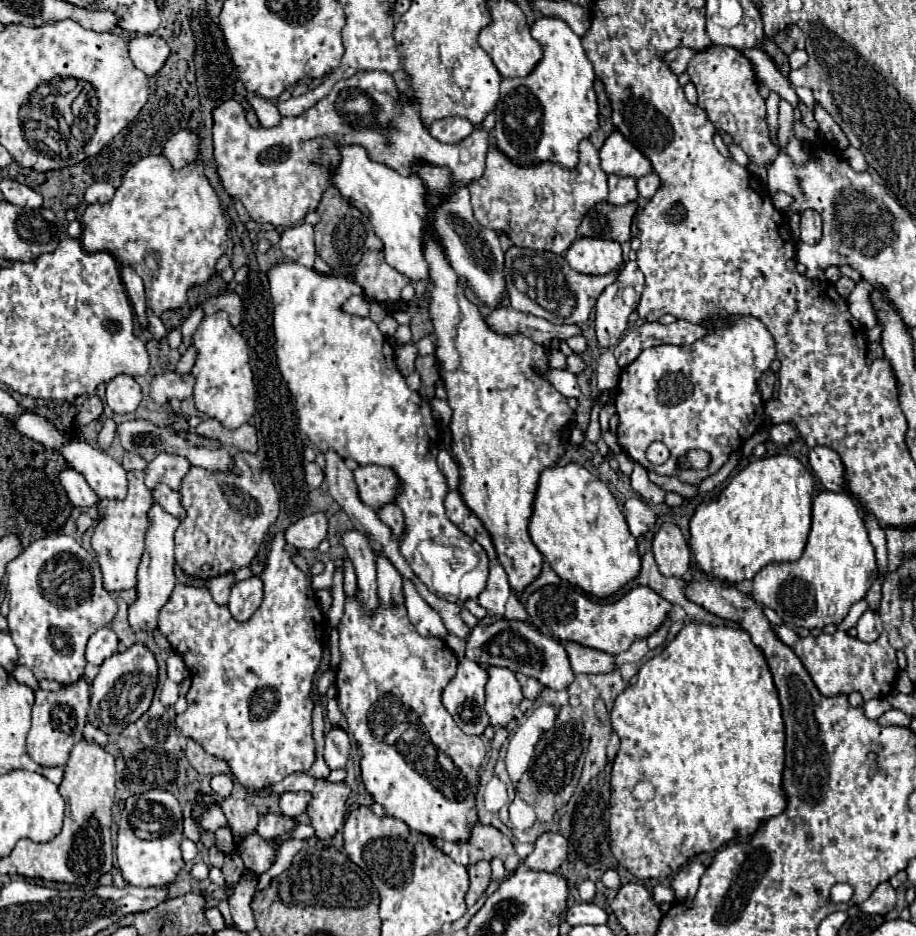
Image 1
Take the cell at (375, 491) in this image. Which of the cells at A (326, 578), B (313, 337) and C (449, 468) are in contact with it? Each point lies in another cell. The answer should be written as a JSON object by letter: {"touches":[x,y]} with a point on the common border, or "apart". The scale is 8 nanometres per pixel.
{"A":"apart","B":{"touches":[391,469]},"C":"apart"}

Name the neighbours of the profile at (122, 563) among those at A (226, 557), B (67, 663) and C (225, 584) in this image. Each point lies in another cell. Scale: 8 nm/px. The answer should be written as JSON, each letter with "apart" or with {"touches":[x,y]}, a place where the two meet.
{"A":{"touches":[182,506]},"B":{"touches":[101,574]},"C":"apart"}

